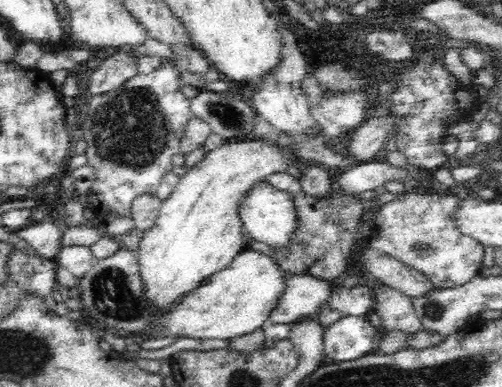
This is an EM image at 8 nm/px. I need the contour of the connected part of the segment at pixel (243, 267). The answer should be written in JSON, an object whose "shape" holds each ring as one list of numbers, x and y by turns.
{"shape":[[245,248,233,258,233,262,211,276,207,284,187,296,165,320,163,330,167,336,177,334,181,338,221,338,233,340,245,334,253,334,263,328,279,300,285,294,285,270,281,264,263,252]]}

